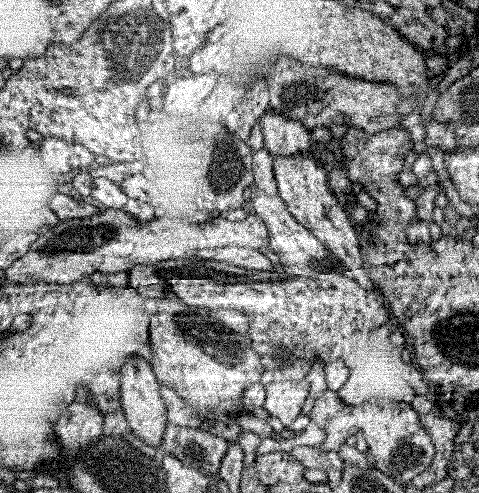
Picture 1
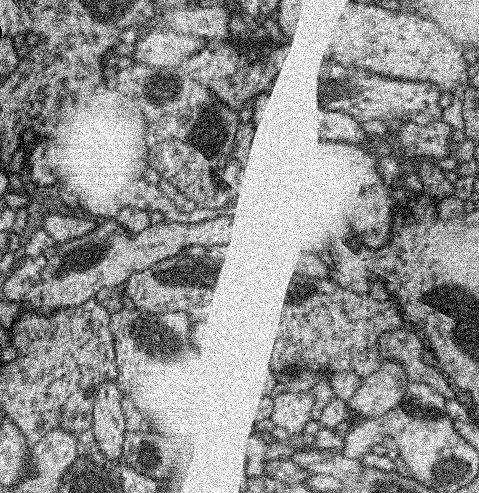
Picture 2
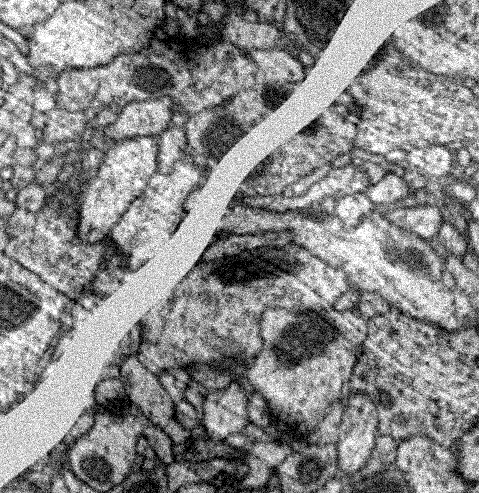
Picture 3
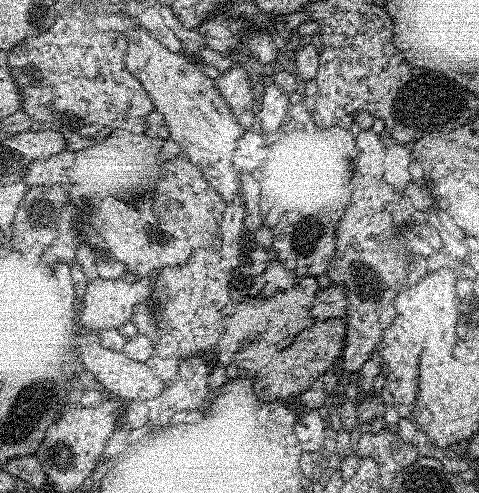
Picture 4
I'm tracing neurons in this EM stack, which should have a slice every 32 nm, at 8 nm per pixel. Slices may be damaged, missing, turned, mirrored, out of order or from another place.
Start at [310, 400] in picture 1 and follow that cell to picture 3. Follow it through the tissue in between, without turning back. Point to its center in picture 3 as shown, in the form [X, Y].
[195, 393]

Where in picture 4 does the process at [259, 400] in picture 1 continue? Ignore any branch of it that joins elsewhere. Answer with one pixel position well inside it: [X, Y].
[105, 268]

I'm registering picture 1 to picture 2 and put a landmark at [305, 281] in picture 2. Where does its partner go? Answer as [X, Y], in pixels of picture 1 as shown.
[242, 271]

